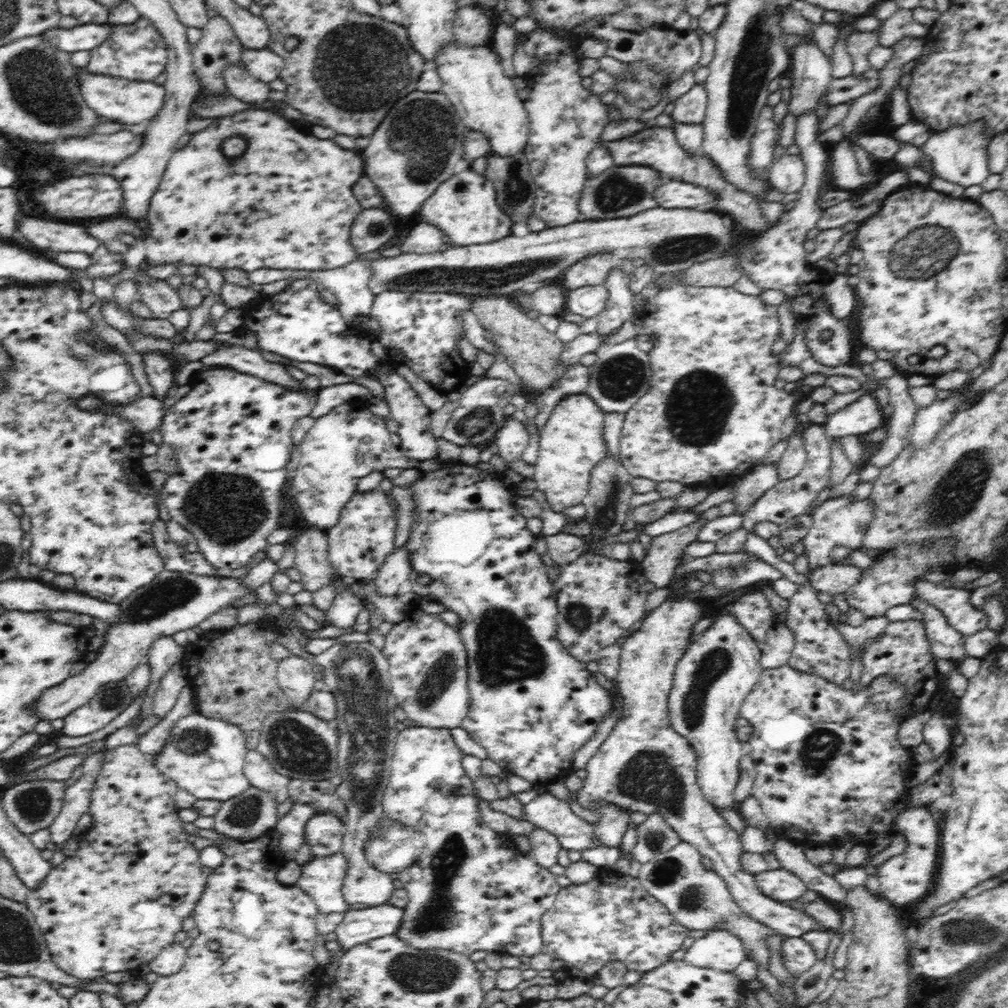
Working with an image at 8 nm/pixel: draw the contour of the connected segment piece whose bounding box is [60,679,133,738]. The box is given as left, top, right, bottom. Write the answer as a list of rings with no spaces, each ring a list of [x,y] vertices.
[[[124,679],[108,683],[88,704],[83,704],[64,718],[61,734],[72,738],[92,734],[122,714],[132,702],[132,694]]]

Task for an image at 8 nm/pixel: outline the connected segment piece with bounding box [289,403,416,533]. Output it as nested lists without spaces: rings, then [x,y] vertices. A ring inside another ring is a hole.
[[[350,403],[334,407],[326,416],[315,419],[304,441],[300,444],[300,452],[295,457],[298,468],[290,473],[290,484],[293,498],[298,503],[302,516],[310,526],[324,533],[336,526],[340,520],[342,508],[357,494],[358,482],[372,474],[388,468],[412,469],[416,463],[410,463],[397,446],[392,443],[392,434],[386,429],[384,417],[360,414]]]

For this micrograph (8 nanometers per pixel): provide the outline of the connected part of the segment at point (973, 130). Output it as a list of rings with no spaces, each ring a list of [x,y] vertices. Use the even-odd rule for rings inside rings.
[[[974,121],[965,125],[956,125],[943,131],[935,131],[926,144],[922,146],[922,153],[930,156],[933,170],[937,176],[967,186],[980,185],[988,176],[988,144],[992,136],[984,133],[984,121]]]

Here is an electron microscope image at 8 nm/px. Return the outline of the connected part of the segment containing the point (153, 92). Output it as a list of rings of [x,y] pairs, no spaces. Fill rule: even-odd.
[[[78,72],[78,82],[80,82],[80,92],[86,100],[86,104],[96,110],[98,116],[122,122],[122,124],[140,124],[150,118],[154,118],[162,104],[164,104],[164,88],[154,84],[153,81],[120,80],[114,76],[94,76],[84,72]]]

